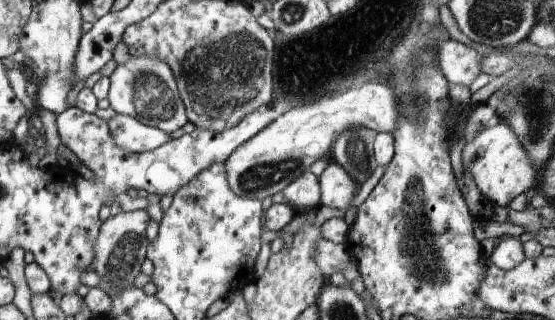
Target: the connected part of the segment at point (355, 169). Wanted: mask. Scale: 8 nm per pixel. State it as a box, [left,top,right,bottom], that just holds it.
[333,127,379,185]

